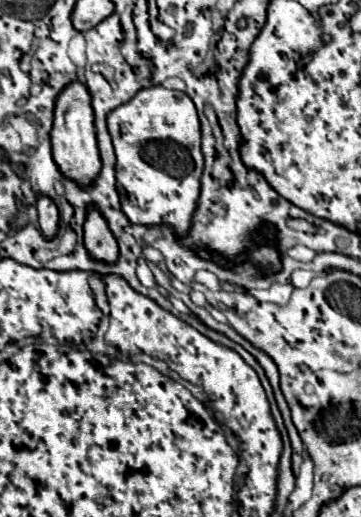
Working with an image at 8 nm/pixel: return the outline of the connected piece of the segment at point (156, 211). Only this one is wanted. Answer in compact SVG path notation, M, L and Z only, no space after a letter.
M162 85L148 87L136 93L128 103L116 107L108 115L108 131L116 151L116 183L122 189L122 211L138 225L172 225L176 235L184 235L190 227L192 213L200 195L200 175L204 157L200 151L200 121L192 99Z

